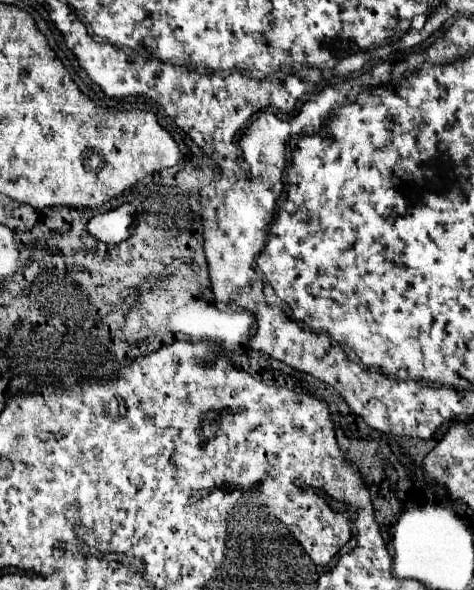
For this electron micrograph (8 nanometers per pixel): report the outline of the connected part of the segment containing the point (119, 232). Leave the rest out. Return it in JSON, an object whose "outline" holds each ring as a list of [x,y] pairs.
{"outline":[[[122,204],[106,214],[98,214],[88,222],[88,232],[106,244],[124,242],[134,232],[134,212],[132,204]]]}

